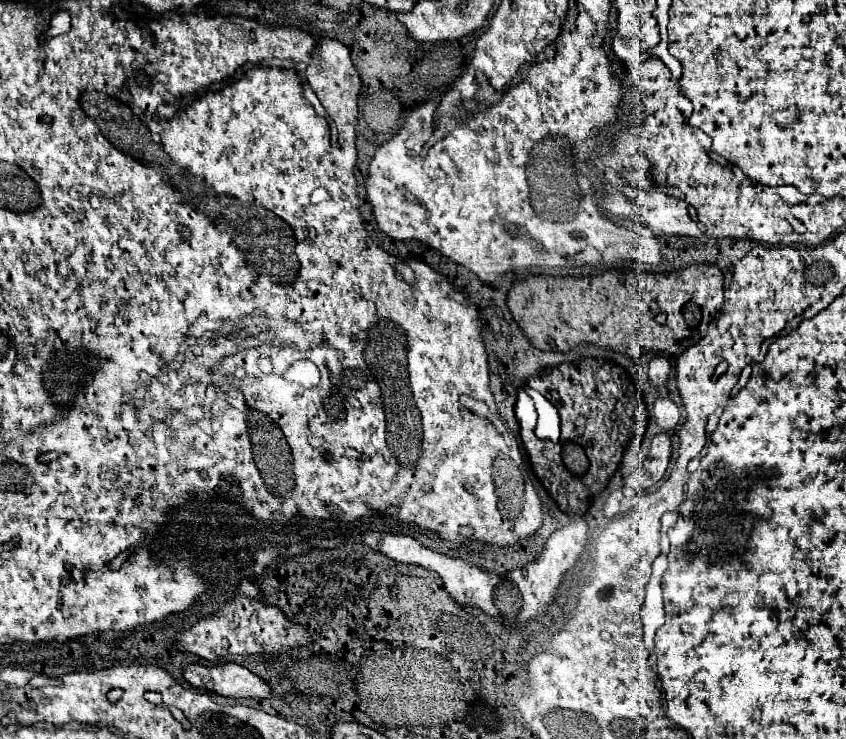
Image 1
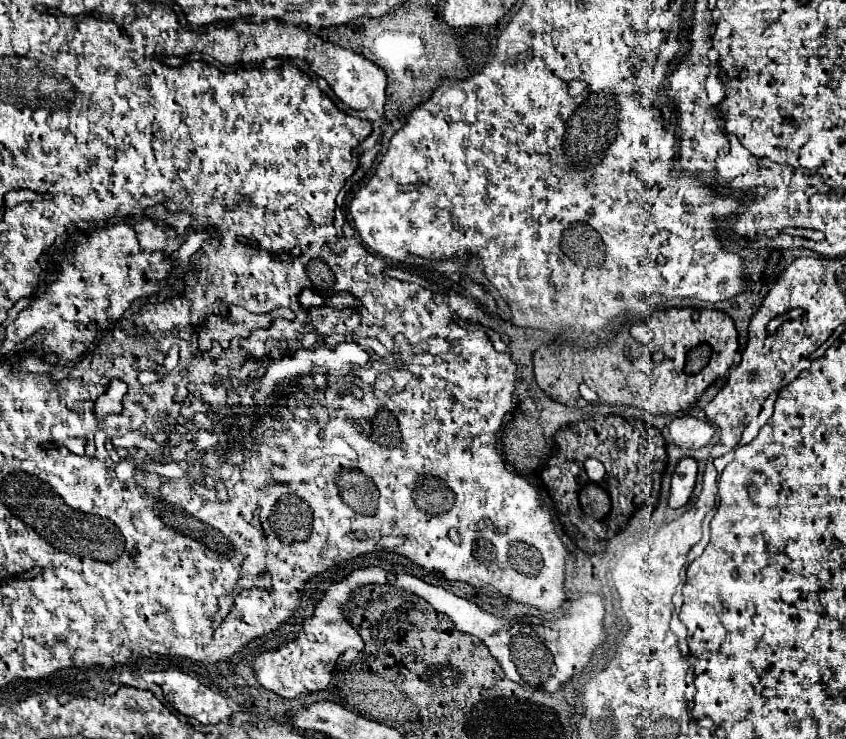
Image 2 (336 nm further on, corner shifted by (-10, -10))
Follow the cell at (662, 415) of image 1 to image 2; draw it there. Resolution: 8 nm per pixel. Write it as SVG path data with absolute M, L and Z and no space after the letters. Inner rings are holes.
M682 414L672 420L670 436L680 448L702 448L714 438L714 428L690 414Z

